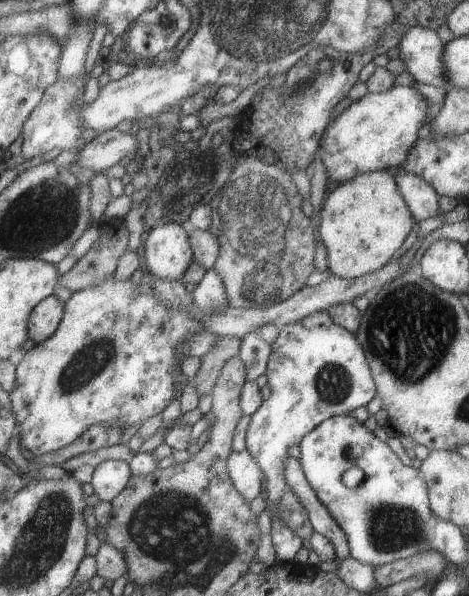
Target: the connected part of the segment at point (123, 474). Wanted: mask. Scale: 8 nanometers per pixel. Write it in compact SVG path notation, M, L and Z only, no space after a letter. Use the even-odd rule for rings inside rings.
M103 461L93 469L90 484L100 502L111 502L125 489L131 476L125 461Z

